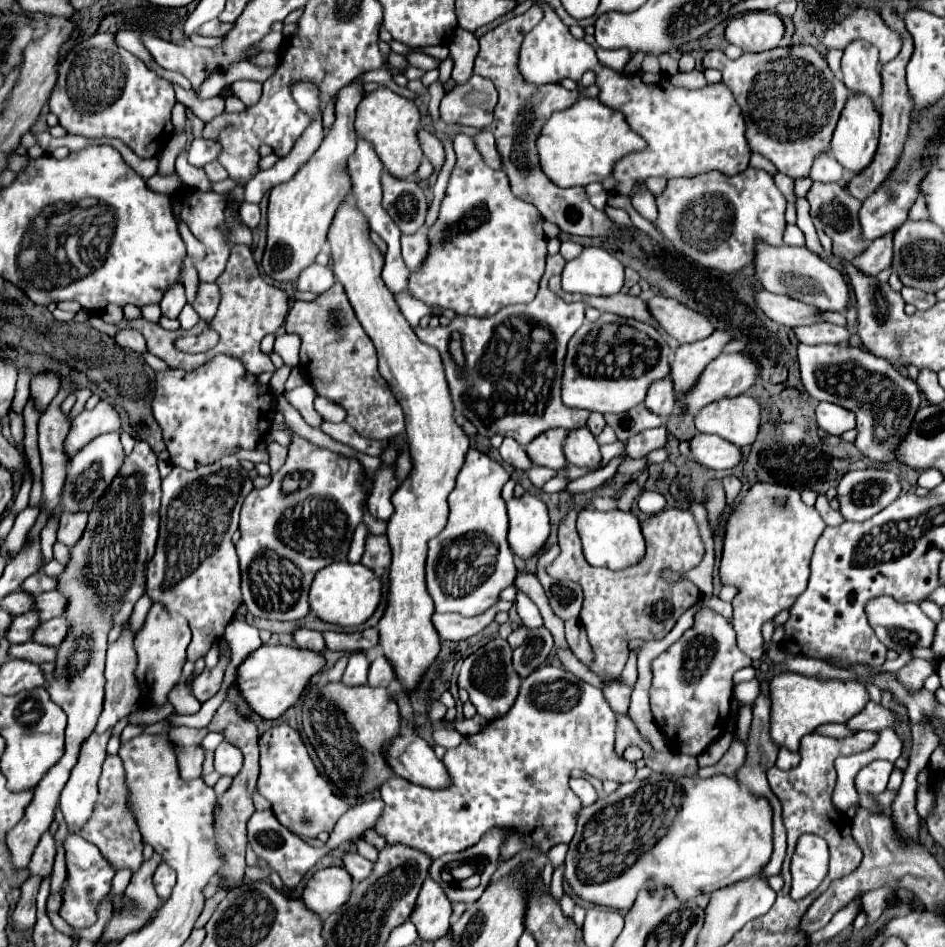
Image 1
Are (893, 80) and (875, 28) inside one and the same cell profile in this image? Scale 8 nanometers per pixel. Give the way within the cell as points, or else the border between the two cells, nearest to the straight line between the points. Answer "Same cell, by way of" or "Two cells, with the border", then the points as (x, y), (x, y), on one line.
Two cells, with the border (880, 15), (891, 28), (901, 33), (903, 37), (901, 53), (898, 53), (898, 56), (893, 61), (880, 67)

